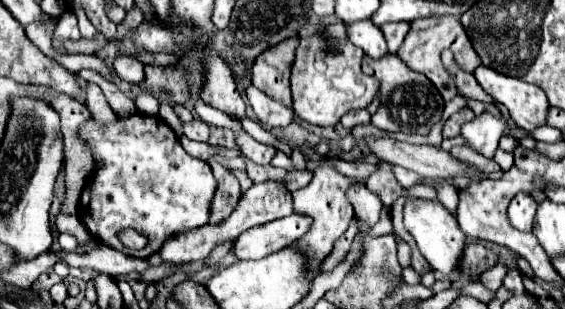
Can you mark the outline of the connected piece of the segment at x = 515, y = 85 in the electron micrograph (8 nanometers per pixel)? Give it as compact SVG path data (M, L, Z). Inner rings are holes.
M479 66L473 76L481 84L481 88L493 96L495 102L507 108L511 120L519 128L533 130L545 124L549 102L539 86L527 84L519 78L503 76L487 66Z

